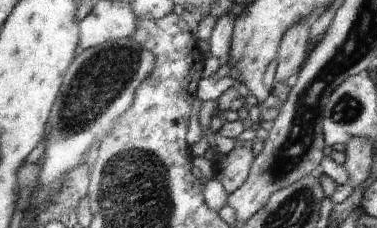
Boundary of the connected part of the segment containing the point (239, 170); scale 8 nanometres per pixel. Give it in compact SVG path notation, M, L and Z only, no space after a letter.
M235 139L234 147L227 154L212 160L212 178L221 184L227 194L231 194L245 182L252 160L252 141Z

